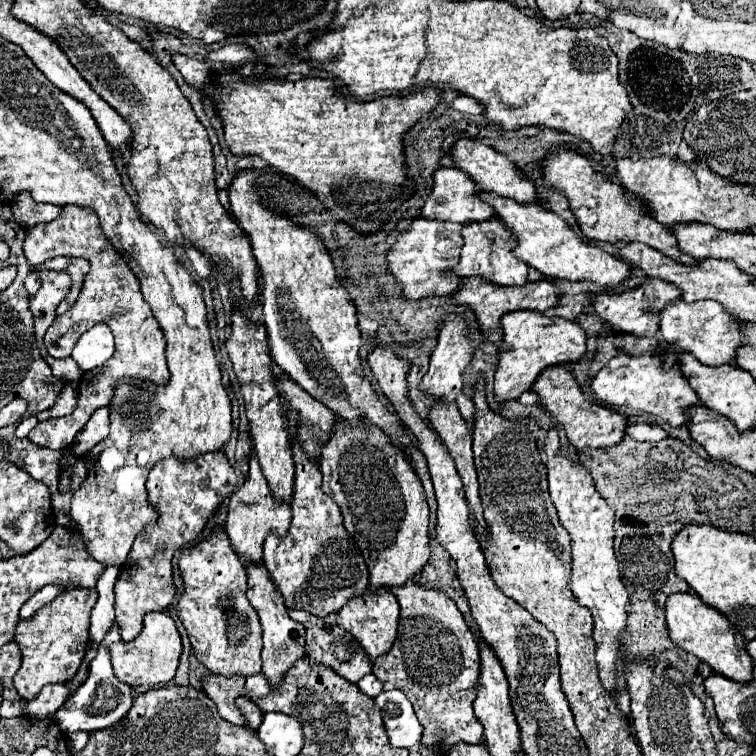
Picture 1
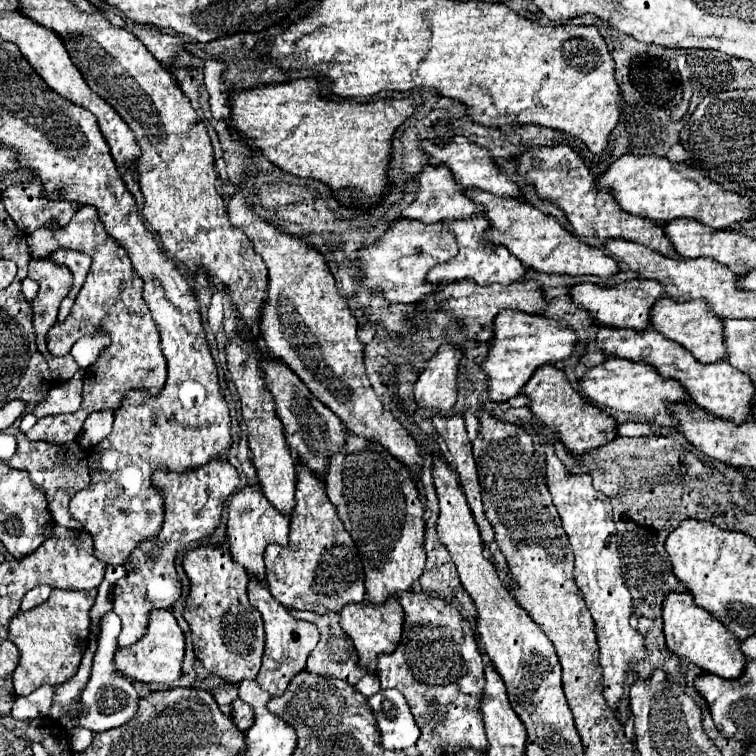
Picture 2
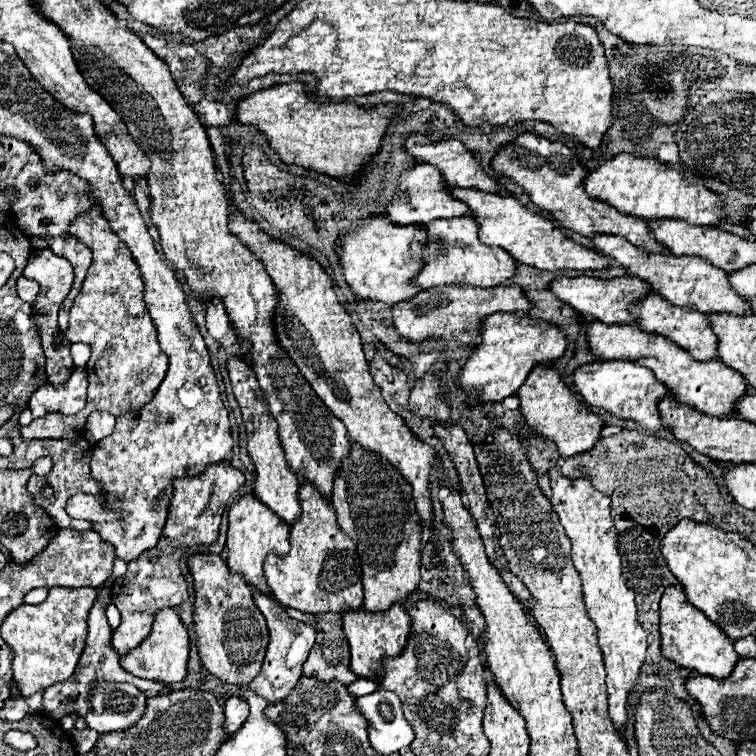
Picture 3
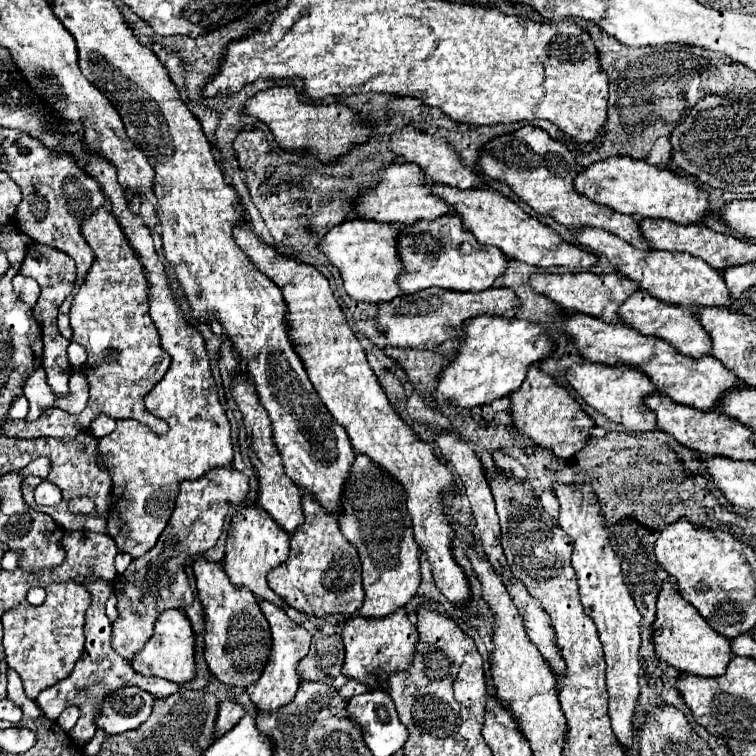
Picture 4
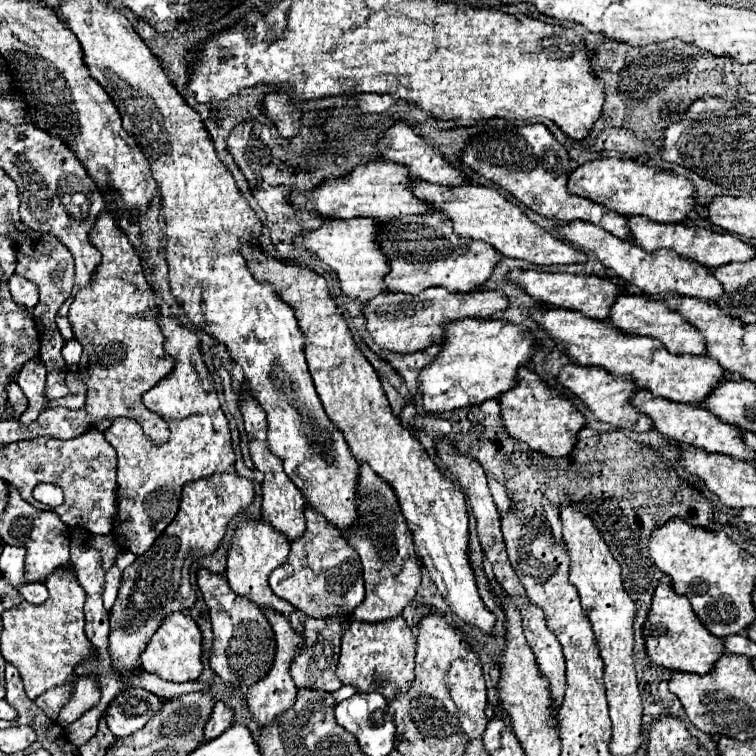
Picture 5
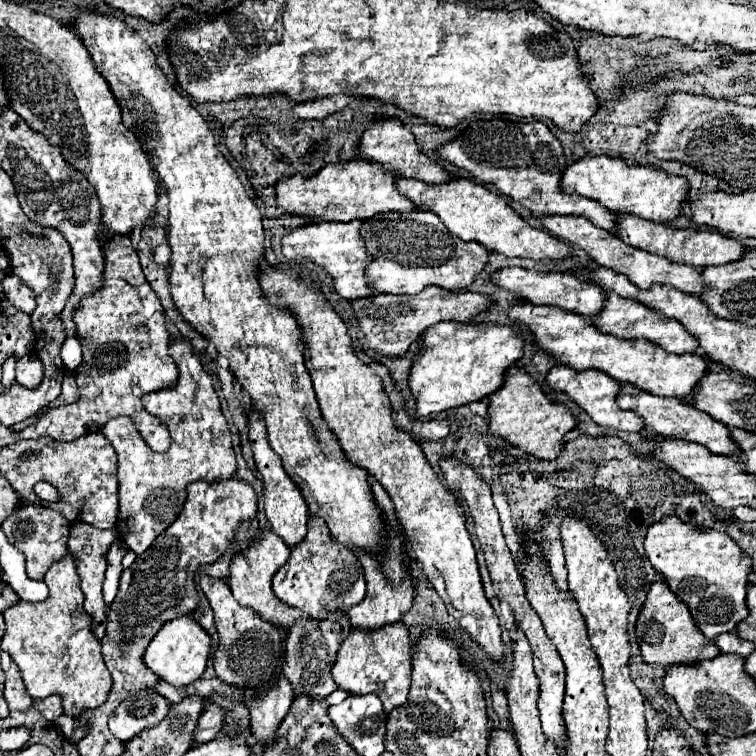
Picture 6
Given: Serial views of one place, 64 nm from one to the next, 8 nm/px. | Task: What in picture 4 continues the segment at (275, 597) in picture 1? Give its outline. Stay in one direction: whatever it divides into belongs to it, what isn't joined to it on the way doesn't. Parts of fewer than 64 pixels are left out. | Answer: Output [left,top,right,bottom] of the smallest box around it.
[246,602,310,714]

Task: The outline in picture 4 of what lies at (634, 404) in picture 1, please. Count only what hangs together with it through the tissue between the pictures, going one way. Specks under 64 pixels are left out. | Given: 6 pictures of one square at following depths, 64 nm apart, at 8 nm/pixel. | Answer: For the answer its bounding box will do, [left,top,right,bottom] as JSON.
[566,362,656,432]

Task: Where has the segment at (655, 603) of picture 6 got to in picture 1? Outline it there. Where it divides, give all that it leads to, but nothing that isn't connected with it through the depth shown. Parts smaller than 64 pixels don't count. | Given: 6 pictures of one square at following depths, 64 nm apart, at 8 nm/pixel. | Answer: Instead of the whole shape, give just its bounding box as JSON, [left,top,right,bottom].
[666,592,752,682]

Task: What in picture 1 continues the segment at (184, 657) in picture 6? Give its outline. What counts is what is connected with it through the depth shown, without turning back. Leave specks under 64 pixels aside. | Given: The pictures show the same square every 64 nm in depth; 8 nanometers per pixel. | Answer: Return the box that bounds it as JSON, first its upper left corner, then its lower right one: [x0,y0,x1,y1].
[112,612,182,686]

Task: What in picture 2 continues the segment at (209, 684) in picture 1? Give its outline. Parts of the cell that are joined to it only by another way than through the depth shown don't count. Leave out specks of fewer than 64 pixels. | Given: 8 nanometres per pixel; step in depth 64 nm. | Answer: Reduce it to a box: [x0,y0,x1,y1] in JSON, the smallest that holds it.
[214,684,238,716]

